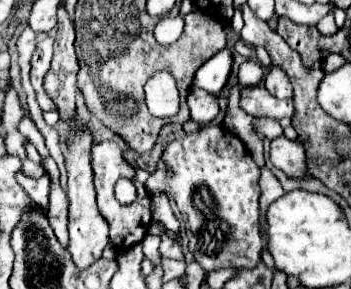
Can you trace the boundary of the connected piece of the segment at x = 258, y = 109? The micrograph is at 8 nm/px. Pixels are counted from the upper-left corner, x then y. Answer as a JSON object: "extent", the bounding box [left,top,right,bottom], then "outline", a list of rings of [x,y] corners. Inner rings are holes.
{"extent":[241,84,295,120],"outline":[[[263,84],[241,90],[241,108],[251,116],[269,116],[275,120],[281,120],[285,116],[291,118],[295,112],[293,98],[277,100],[271,92],[267,92]]]}

